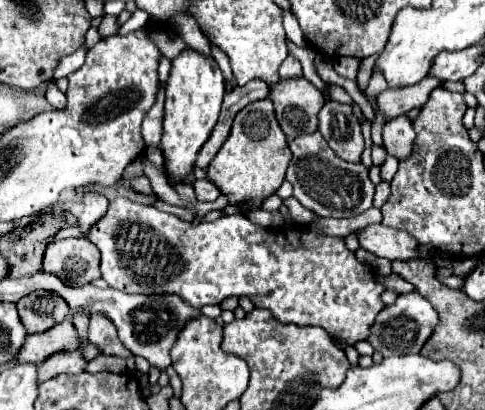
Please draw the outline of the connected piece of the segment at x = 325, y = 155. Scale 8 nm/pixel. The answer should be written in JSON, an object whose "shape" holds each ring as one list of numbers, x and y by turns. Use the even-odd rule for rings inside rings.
{"shape":[[302,134,288,142,292,150,292,162,286,172,286,180,294,186,294,198,314,212,316,216,330,216,330,218,354,218,368,208,372,208,374,198,374,184,368,178,368,168,364,164,350,164,340,160,330,148,328,142,314,134]]}

